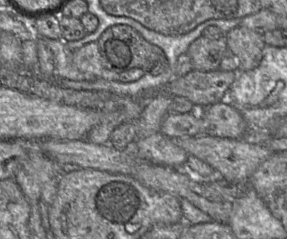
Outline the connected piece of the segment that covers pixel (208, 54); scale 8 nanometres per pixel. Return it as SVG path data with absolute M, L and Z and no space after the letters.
M221 35L215 39L200 36L191 42L187 54L191 58L193 70L219 70L224 51L227 49L226 38Z

